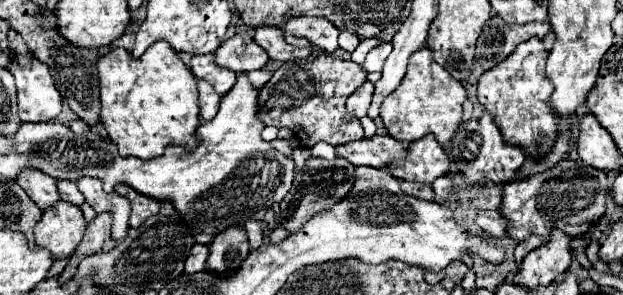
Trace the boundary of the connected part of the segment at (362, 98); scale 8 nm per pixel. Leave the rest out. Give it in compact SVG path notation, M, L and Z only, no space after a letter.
M366 81L364 85L360 85L346 101L346 109L354 115L354 117L364 117L368 115L368 107L372 101L372 93L374 93L374 83Z

